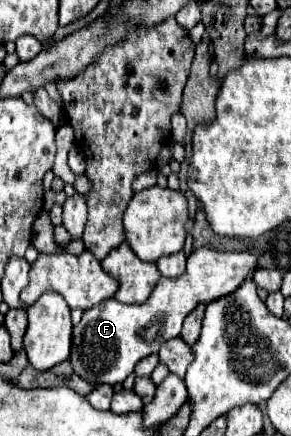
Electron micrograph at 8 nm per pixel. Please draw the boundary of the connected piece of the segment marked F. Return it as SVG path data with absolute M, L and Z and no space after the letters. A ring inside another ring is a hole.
M211 249L193 251L187 257L187 271L175 279L161 277L161 281L155 285L155 291L151 293L151 299L147 299L147 303L123 305L115 299L107 299L95 307L87 309L83 313L81 321L73 327L73 345L71 345L71 357L69 357L73 369L87 369L89 375L83 375L83 379L87 383L91 383L93 387L103 385L103 383L115 385L117 381L125 381L127 375L133 373L135 365L143 357L157 353L165 341L169 341L181 333L181 325L183 325L183 319L187 317L187 313L191 313L199 303L209 303L213 299L229 295L247 277L251 277L253 271L255 271L255 257L249 253L219 253L219 251L211 251Z

